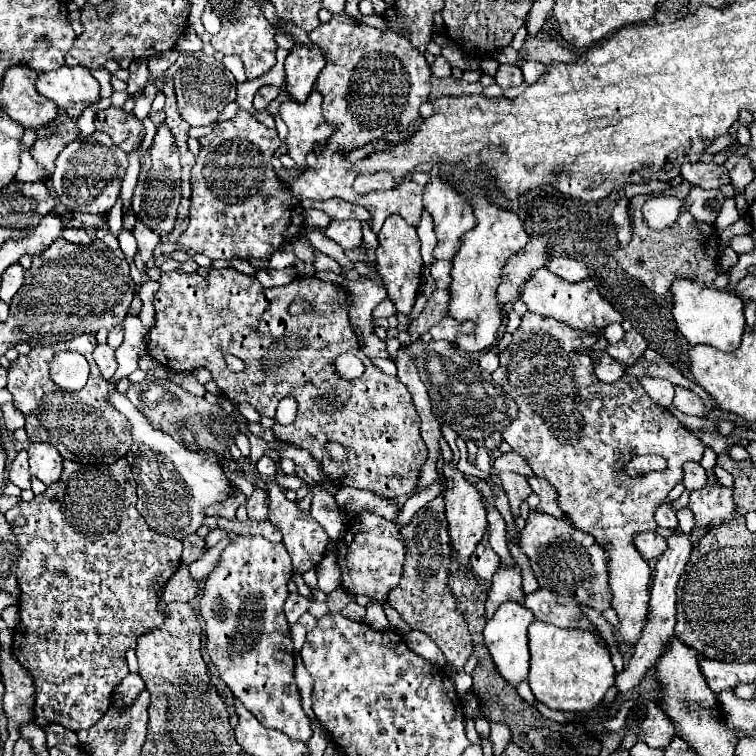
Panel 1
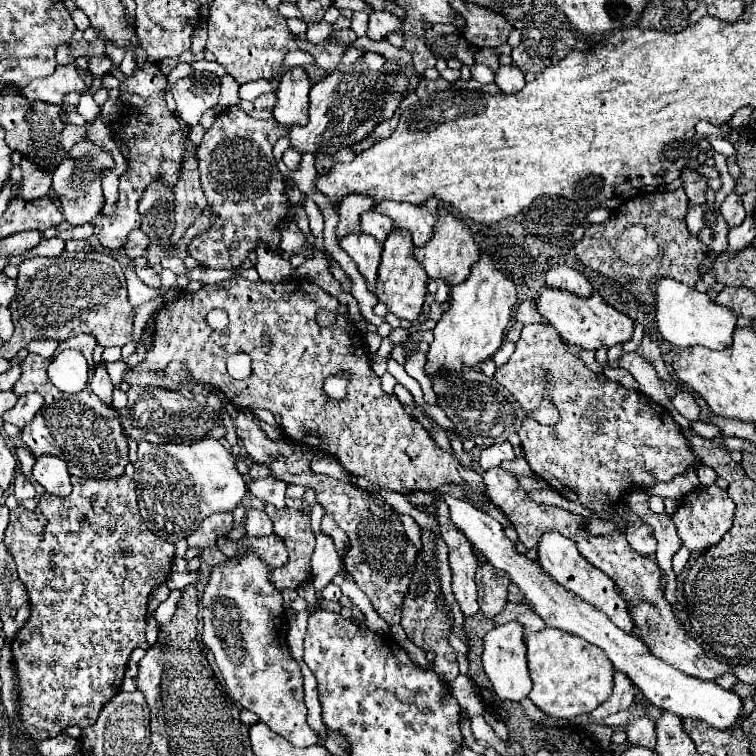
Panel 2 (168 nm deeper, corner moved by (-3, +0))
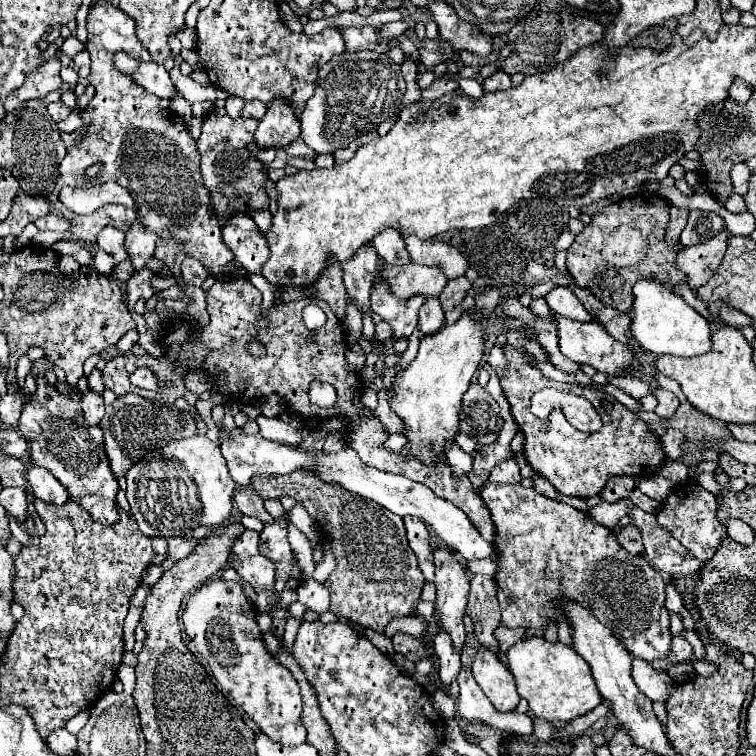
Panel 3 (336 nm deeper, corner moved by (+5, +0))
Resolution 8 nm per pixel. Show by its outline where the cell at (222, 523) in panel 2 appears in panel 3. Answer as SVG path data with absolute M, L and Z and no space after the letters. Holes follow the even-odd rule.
M170 538L168 540L168 556L166 558L178 562L178 560L186 558L192 552L194 544L196 544L194 538L190 538L190 540L188 538Z

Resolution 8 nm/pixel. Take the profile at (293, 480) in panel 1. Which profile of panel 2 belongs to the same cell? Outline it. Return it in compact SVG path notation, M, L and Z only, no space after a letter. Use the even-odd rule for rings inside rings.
M268 476L268 478L262 478L262 480L254 480L248 486L248 492L252 496L258 496L262 502L270 502L276 508L284 508L286 506L284 504L284 500L286 500L286 488L288 488L288 484L284 480Z

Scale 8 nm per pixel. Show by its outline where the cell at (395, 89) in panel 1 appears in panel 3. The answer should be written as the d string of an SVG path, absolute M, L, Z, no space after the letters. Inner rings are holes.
M408 236L408 238L404 238L404 242L406 242L406 248L414 262L418 262L422 266L442 268L442 272L448 280L460 278L468 270L466 258L454 246L448 246L448 244L436 242L436 240L422 242L416 236Z

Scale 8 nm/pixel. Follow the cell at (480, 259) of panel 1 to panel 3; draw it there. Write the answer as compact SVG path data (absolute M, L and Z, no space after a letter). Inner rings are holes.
M462 314L452 326L444 326L438 336L424 336L416 358L396 374L394 390L388 392L392 412L404 422L408 446L398 452L404 458L416 458L426 466L444 462L444 444L454 440L460 424L462 396L470 388L470 380L478 370L484 354L484 322L472 314Z

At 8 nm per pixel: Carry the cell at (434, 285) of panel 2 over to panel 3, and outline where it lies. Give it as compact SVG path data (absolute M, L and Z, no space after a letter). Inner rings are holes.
M426 300L426 304L420 308L420 320L418 330L422 336L436 334L444 328L444 310L440 308L440 300Z

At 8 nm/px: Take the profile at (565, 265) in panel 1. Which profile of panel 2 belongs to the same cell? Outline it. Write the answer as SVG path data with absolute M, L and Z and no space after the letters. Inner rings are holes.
M558 266L558 268L550 268L546 272L546 286L552 288L564 288L570 290L578 296L590 296L592 294L592 284L588 282L588 278L568 266Z

